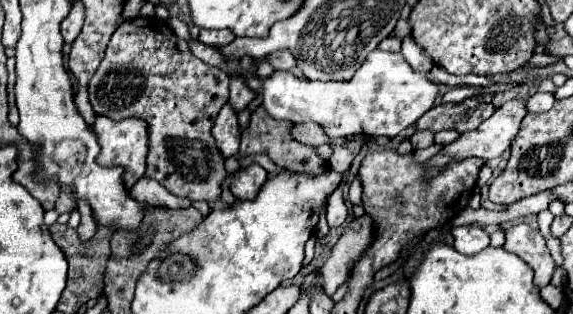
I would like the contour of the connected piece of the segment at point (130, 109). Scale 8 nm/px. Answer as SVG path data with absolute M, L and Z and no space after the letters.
M135 18L125 20L107 46L105 58L101 60L97 72L91 76L89 84L89 102L97 116L107 116L111 120L121 118L141 118L147 122L149 130L149 154L145 176L157 180L175 196L189 200L215 202L221 196L221 182L225 180L225 160L211 140L211 124L215 116L229 100L229 76L219 68L213 68L193 56L189 42L177 38L167 22L159 18Z

